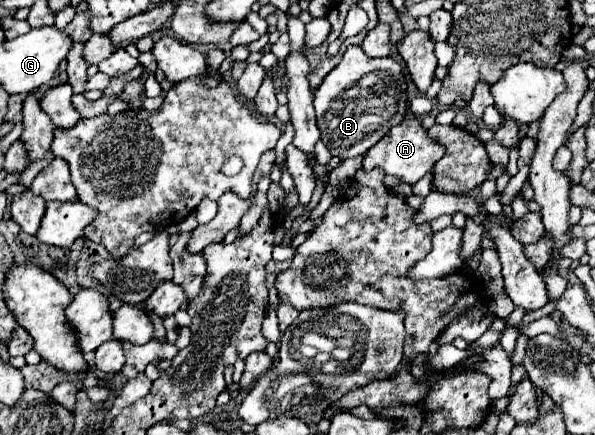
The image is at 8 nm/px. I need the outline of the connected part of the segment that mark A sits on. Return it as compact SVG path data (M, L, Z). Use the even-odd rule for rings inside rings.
M409 115L401 125L395 125L373 149L369 149L369 153L365 153L363 167L365 169L381 167L387 175L395 175L405 183L413 185L433 169L433 165L443 157L443 153L445 153L443 145L429 137L427 129L421 125L421 119L417 115Z

